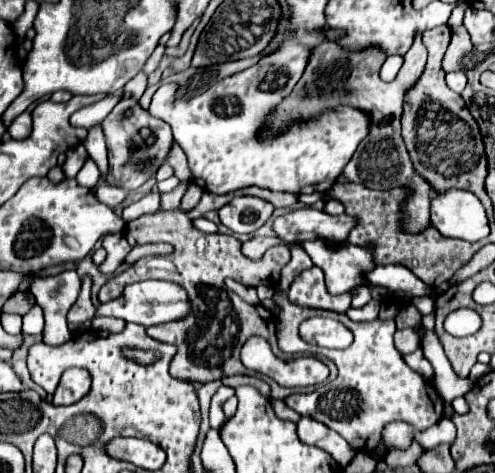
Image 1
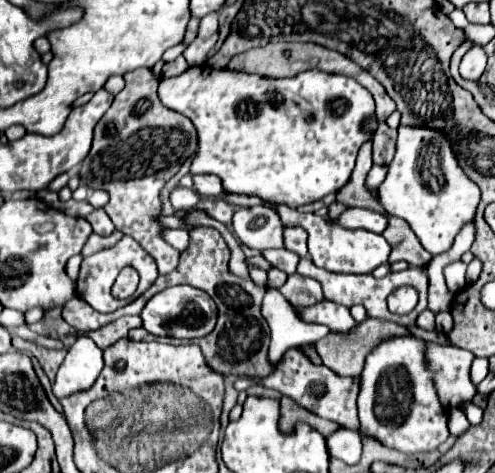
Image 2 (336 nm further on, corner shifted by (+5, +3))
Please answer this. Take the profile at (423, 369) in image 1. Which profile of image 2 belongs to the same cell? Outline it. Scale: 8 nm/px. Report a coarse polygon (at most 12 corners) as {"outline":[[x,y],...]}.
{"outline":[[425,342],[369,352],[363,430],[405,454],[449,438]]}

